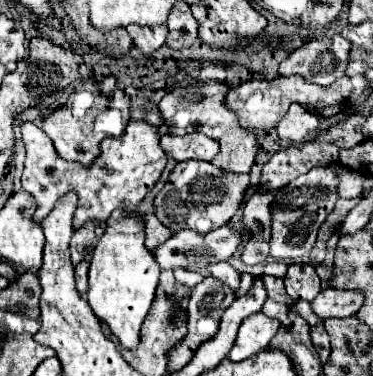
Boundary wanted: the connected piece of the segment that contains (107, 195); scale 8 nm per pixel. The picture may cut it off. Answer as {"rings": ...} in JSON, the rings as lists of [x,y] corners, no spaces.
{"rings":[[[27,121],[27,129],[21,129],[21,133],[27,149],[21,185],[29,195],[33,195],[37,203],[37,209],[33,213],[33,223],[41,223],[45,215],[53,211],[53,207],[57,205],[57,199],[61,199],[61,195],[69,191],[75,191],[79,197],[79,205],[75,211],[75,217],[79,217],[79,223],[75,227],[83,227],[91,219],[105,223],[109,215],[119,207],[123,209],[123,213],[135,211],[137,203],[157,183],[157,179],[161,177],[167,165],[167,155],[159,147],[161,135],[155,127],[151,127],[145,121],[129,121],[123,137],[105,139],[101,143],[101,155],[93,159],[89,167],[61,159],[51,139],[35,123]]]}

